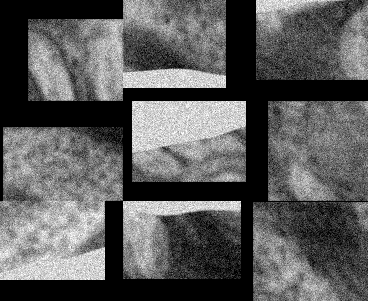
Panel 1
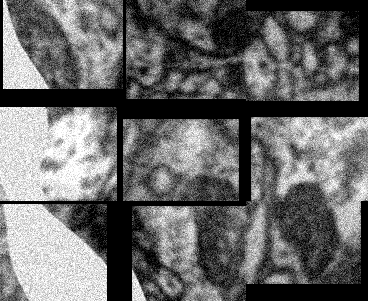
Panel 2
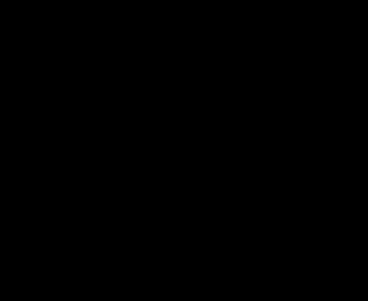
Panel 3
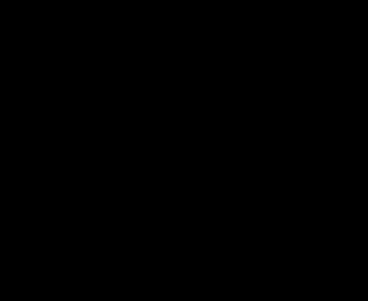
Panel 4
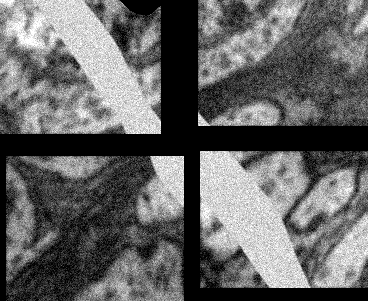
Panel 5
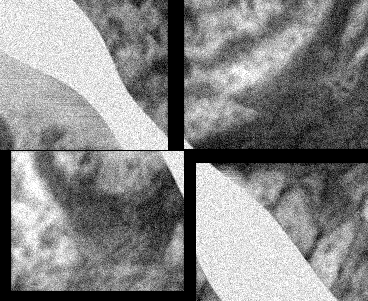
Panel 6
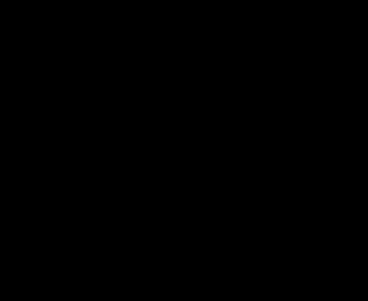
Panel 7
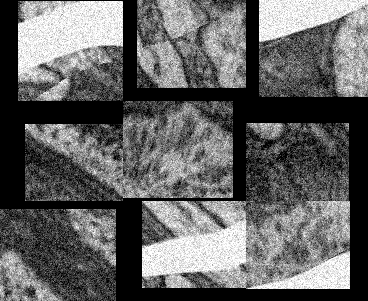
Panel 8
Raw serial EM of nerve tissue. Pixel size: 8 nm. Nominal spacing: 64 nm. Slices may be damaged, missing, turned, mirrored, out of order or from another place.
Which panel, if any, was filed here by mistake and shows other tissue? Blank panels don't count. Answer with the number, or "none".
2

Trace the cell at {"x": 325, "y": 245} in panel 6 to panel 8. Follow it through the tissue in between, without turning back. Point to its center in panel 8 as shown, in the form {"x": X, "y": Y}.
{"x": 194, "y": 228}

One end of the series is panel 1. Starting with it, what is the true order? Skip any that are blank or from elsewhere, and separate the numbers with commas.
1, 8, 6, 5

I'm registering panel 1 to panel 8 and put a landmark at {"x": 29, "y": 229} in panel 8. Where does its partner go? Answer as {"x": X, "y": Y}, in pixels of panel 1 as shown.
{"x": 301, "y": 235}

